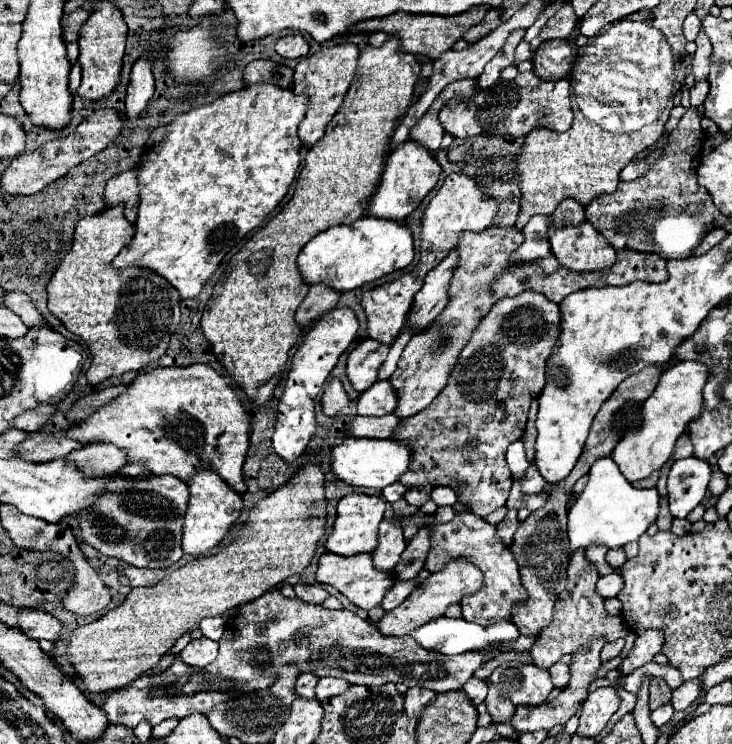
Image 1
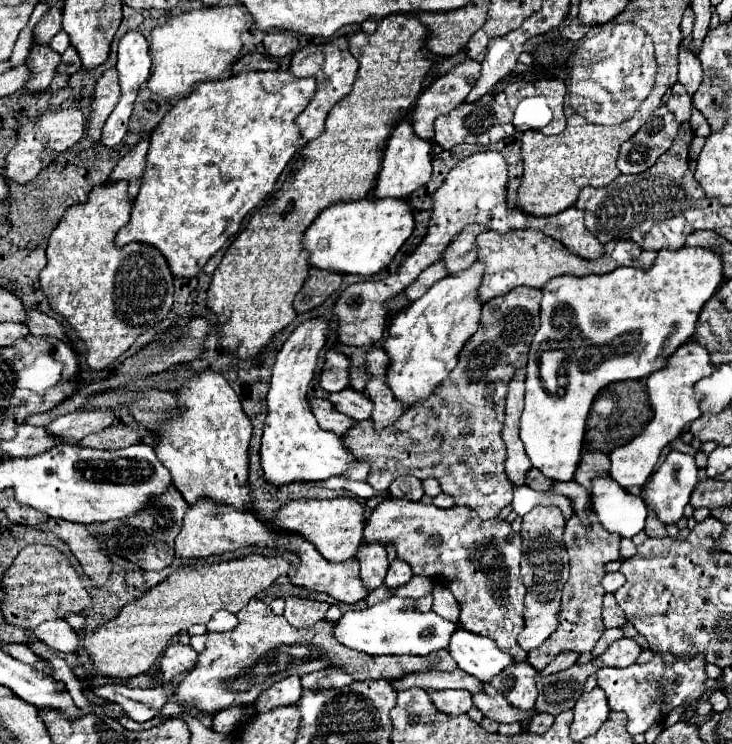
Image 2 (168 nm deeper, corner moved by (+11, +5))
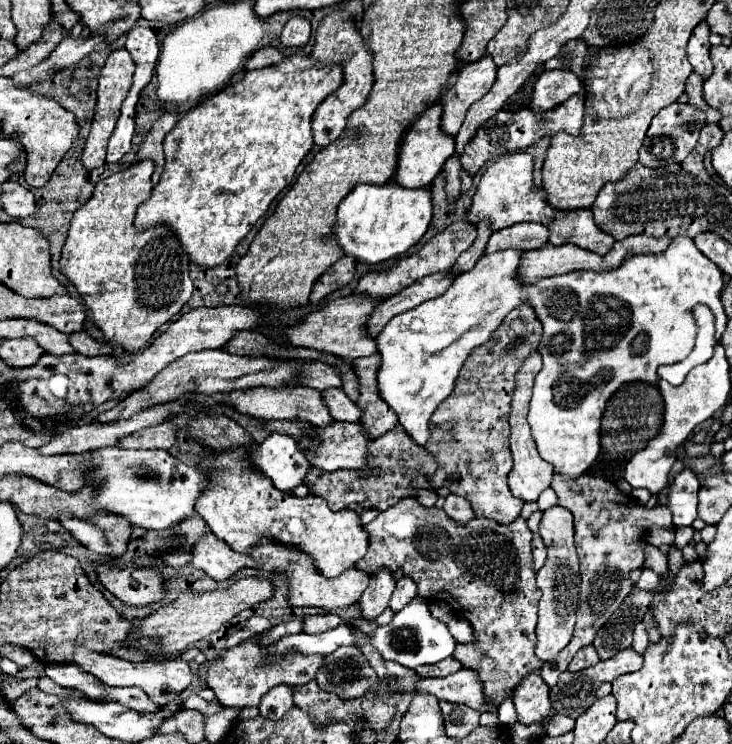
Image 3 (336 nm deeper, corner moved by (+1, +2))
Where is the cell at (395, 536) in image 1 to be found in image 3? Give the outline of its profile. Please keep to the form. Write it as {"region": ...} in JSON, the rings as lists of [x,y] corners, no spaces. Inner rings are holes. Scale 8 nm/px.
{"region":[[[378,568],[370,576],[370,584],[366,592],[360,598],[360,608],[362,608],[362,618],[374,620],[390,602],[390,596],[394,592],[396,580],[394,574],[388,568]]]}

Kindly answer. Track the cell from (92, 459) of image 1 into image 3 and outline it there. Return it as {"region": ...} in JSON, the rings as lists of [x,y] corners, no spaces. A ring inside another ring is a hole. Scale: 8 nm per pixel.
{"region":[[[170,422],[142,428],[122,440],[118,440],[118,448],[162,448],[168,450],[176,440],[176,428]]]}

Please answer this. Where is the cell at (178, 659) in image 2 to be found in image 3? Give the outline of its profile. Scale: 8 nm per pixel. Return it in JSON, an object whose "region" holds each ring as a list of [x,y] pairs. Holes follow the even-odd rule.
{"region":[[[76,644],[74,646],[74,662],[84,670],[84,672],[90,672],[94,676],[98,676],[104,684],[110,684],[110,686],[138,686],[142,688],[152,702],[160,704],[160,706],[166,706],[168,702],[176,700],[180,696],[180,692],[184,692],[192,678],[194,678],[194,672],[190,668],[190,664],[182,658],[174,658],[174,660],[160,660],[160,662],[128,662],[128,660],[122,660],[122,658],[114,658],[114,656],[108,656],[108,654],[98,654],[94,650],[88,650],[86,646],[82,644]]]}

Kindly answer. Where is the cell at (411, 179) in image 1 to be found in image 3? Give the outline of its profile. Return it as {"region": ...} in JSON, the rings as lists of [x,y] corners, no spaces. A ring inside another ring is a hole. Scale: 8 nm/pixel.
{"region":[[[434,104],[406,132],[402,146],[400,146],[398,168],[396,168],[396,176],[394,176],[394,182],[400,184],[402,188],[428,188],[432,184],[432,180],[442,172],[444,162],[454,154],[454,138],[446,136],[438,128],[440,116],[442,116],[442,106]]]}

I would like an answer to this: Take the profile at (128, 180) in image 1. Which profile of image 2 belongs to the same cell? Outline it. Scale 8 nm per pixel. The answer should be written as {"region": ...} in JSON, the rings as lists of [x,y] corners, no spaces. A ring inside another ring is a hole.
{"region":[[[144,137],[140,143],[136,143],[128,155],[124,155],[118,165],[114,167],[112,175],[110,175],[110,181],[130,181],[130,197],[136,199],[138,195],[138,189],[140,189],[140,183],[142,183],[142,173],[144,173],[144,167],[146,167],[146,151],[148,151],[148,145],[150,145],[150,139]]]}

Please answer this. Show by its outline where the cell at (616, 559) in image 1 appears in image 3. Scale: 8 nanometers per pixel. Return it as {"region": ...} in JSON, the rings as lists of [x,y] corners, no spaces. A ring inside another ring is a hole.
{"region":[[[554,474],[552,486],[558,504],[568,508],[574,514],[574,544],[580,556],[580,576],[582,576],[582,592],[580,592],[580,604],[576,612],[576,630],[570,640],[570,644],[558,652],[558,656],[550,662],[546,662],[540,670],[544,682],[548,686],[554,686],[558,682],[558,676],[566,670],[568,662],[574,658],[574,654],[590,646],[598,634],[598,630],[608,622],[608,618],[618,610],[622,600],[632,592],[632,580],[628,578],[628,572],[634,568],[640,568],[644,564],[644,544],[646,544],[646,530],[654,524],[670,528],[672,526],[672,514],[668,514],[668,508],[654,506],[644,508],[640,504],[634,504],[632,498],[626,498],[614,482],[586,474],[582,478],[568,478]]]}

